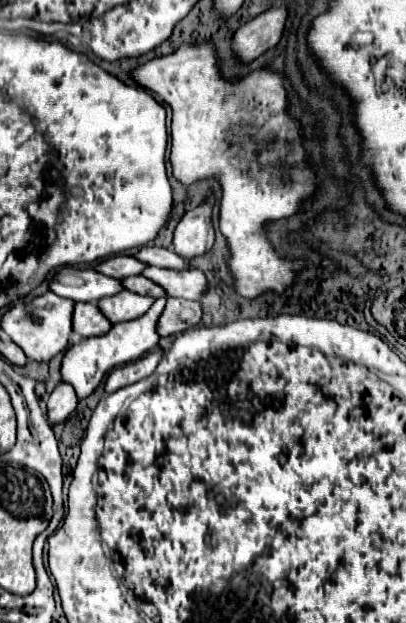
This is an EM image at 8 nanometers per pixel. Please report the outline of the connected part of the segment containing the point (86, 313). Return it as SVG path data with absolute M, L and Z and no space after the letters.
M78 302L74 304L74 312L72 312L72 328L78 336L92 338L98 334L106 334L112 328L112 324L110 320L106 320L106 316L102 316L96 304Z

